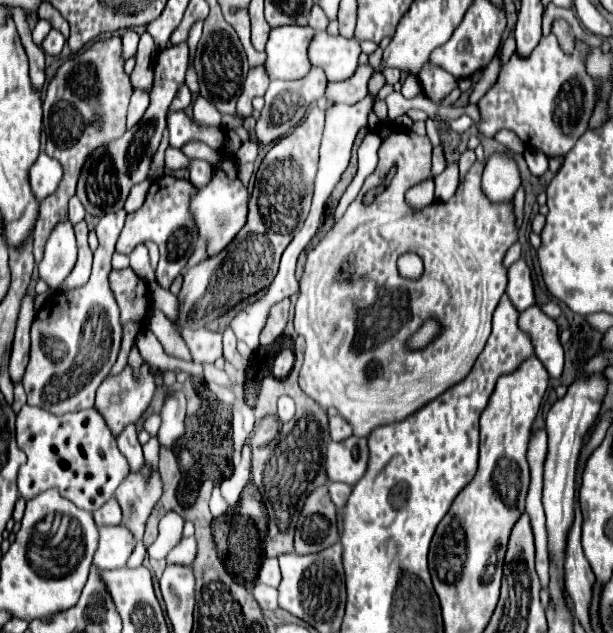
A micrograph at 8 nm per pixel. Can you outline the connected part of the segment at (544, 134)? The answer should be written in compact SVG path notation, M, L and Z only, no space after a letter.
M546 36L532 50L528 60L512 56L504 64L496 84L478 102L478 132L486 138L494 138L494 132L506 128L530 146L538 146L548 156L564 156L570 152L576 140L586 132L596 104L596 84L584 74L584 60L580 60L588 46L582 42L578 44L580 52L568 56L560 52L556 36Z

